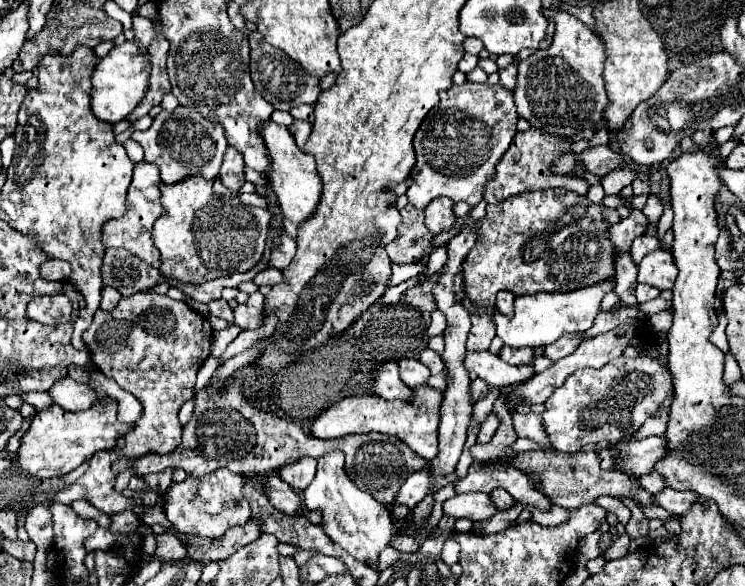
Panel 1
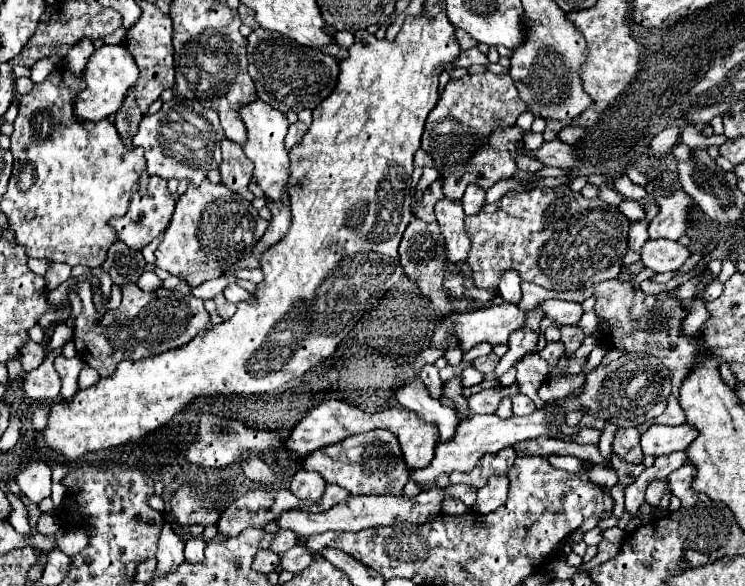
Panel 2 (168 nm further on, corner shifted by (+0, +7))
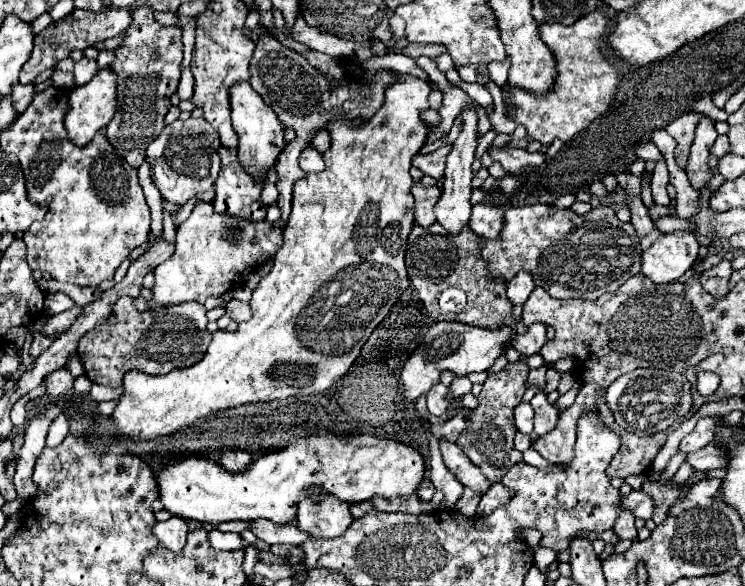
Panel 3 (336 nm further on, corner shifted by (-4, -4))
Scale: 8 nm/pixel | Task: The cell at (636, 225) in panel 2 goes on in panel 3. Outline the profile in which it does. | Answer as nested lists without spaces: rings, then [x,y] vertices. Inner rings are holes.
[[[626,196],[626,200],[628,200],[628,206],[630,206],[630,210],[632,210],[632,226],[634,226],[636,234],[638,234],[640,238],[644,238],[644,236],[650,234],[652,230],[656,230],[656,224],[654,224],[654,220],[650,218],[648,208],[644,206],[644,202],[642,202],[640,198],[630,198],[630,196]]]

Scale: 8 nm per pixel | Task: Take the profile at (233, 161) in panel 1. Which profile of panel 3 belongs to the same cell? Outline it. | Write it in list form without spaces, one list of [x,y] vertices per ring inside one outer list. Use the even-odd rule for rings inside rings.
[[[220,148],[222,168],[216,178],[216,198],[212,200],[216,212],[244,216],[248,220],[262,220],[266,206],[260,200],[260,188],[244,172],[234,148]]]

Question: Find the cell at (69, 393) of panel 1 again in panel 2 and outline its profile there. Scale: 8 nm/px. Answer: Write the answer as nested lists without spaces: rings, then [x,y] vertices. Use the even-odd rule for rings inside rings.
[[[63,347],[51,351],[38,369],[20,375],[22,391],[30,399],[34,399],[34,401],[48,401],[48,399],[58,397],[58,393],[60,393],[60,377],[54,371],[53,362],[58,355],[62,354],[62,349]]]

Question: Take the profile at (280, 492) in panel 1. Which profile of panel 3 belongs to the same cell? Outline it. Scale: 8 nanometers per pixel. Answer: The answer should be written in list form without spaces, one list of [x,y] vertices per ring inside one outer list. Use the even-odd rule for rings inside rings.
[[[222,448],[222,466],[228,472],[248,470],[250,464],[252,464],[252,452],[238,450],[238,448]]]

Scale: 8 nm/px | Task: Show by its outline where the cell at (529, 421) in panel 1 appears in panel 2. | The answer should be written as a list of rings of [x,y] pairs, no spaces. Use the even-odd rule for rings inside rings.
[[[516,395],[512,397],[512,411],[514,415],[528,415],[528,413],[534,413],[536,407],[534,407],[534,401],[528,399],[526,395]]]

